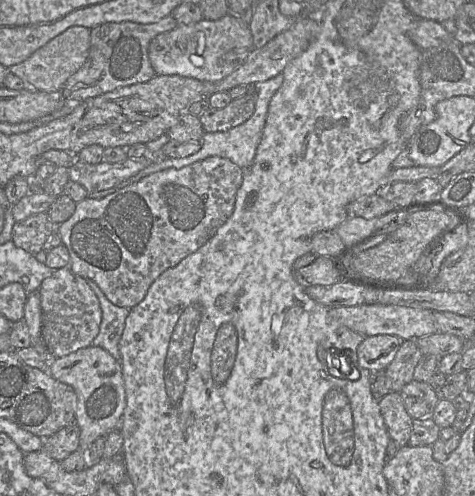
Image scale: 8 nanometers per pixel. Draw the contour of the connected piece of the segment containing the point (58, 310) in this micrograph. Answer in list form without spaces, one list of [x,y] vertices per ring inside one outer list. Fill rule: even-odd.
[[[68,267],[54,270],[37,291],[42,310],[42,341],[49,358],[60,358],[92,345],[102,321],[100,303],[87,281]]]

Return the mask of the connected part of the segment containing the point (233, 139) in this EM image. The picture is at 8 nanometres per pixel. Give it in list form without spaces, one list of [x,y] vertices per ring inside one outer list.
[[[278,74],[269,80],[255,84],[256,105],[252,116],[244,123],[228,131],[205,132],[202,137],[201,149],[191,156],[173,159],[173,167],[171,168],[182,168],[184,166],[191,165],[195,162],[204,160],[211,156],[219,156],[227,158],[232,162],[234,162],[239,167],[241,167],[243,170],[247,170],[253,164],[258,145],[262,138],[262,133],[266,123],[269,103],[273,95],[281,87],[283,80],[284,80],[283,74]]]

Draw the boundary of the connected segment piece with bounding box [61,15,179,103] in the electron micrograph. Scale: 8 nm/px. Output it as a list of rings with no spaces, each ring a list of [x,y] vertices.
[[[172,15],[156,23],[110,22],[92,28],[90,51],[84,65],[65,83],[62,94],[66,102],[81,102],[118,88],[147,82],[156,76],[149,60],[149,45],[153,38],[171,31],[179,24]]]

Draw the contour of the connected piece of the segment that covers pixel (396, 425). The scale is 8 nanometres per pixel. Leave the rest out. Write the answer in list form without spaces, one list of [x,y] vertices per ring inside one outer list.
[[[391,391],[379,400],[379,408],[390,438],[399,447],[408,445],[413,419],[407,413],[403,396]]]

